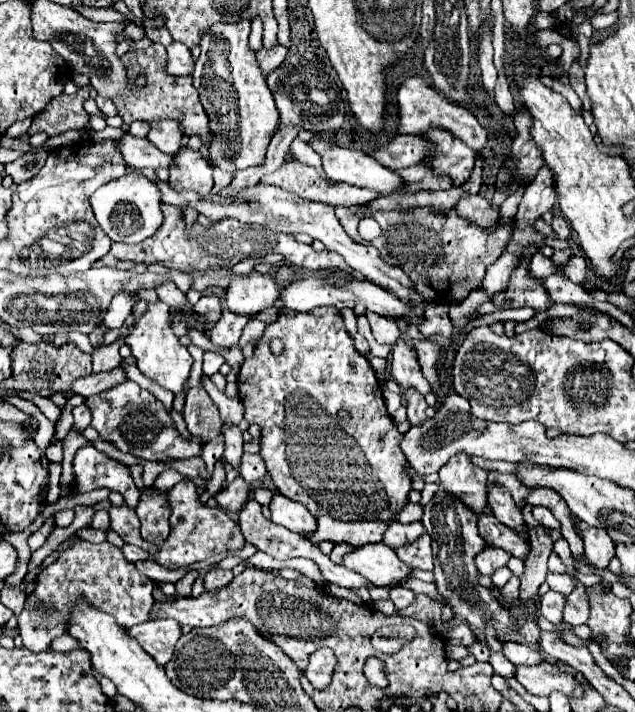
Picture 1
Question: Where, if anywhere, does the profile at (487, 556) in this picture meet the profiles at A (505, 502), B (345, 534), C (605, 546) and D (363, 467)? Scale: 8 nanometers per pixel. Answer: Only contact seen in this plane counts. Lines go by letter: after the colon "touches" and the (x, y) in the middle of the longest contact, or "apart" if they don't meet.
A: apart
B: apart
C: apart
D: apart

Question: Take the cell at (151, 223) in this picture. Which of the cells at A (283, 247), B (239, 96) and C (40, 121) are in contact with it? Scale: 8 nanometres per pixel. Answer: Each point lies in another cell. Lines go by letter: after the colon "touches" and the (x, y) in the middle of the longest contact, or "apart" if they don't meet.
A: touches (150, 235)
B: apart
C: apart

